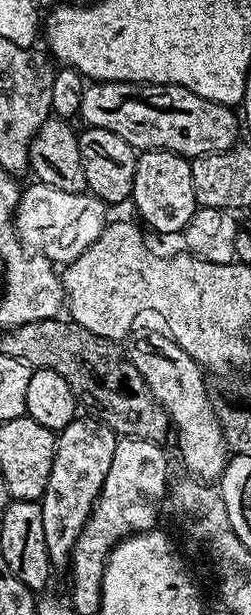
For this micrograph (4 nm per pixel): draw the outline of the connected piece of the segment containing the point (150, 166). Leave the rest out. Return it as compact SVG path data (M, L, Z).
M143 151L138 155L136 175L132 185L132 204L138 210L137 218L147 228L162 235L182 233L194 212L199 209L196 193L192 189L192 169L190 160L171 151Z

